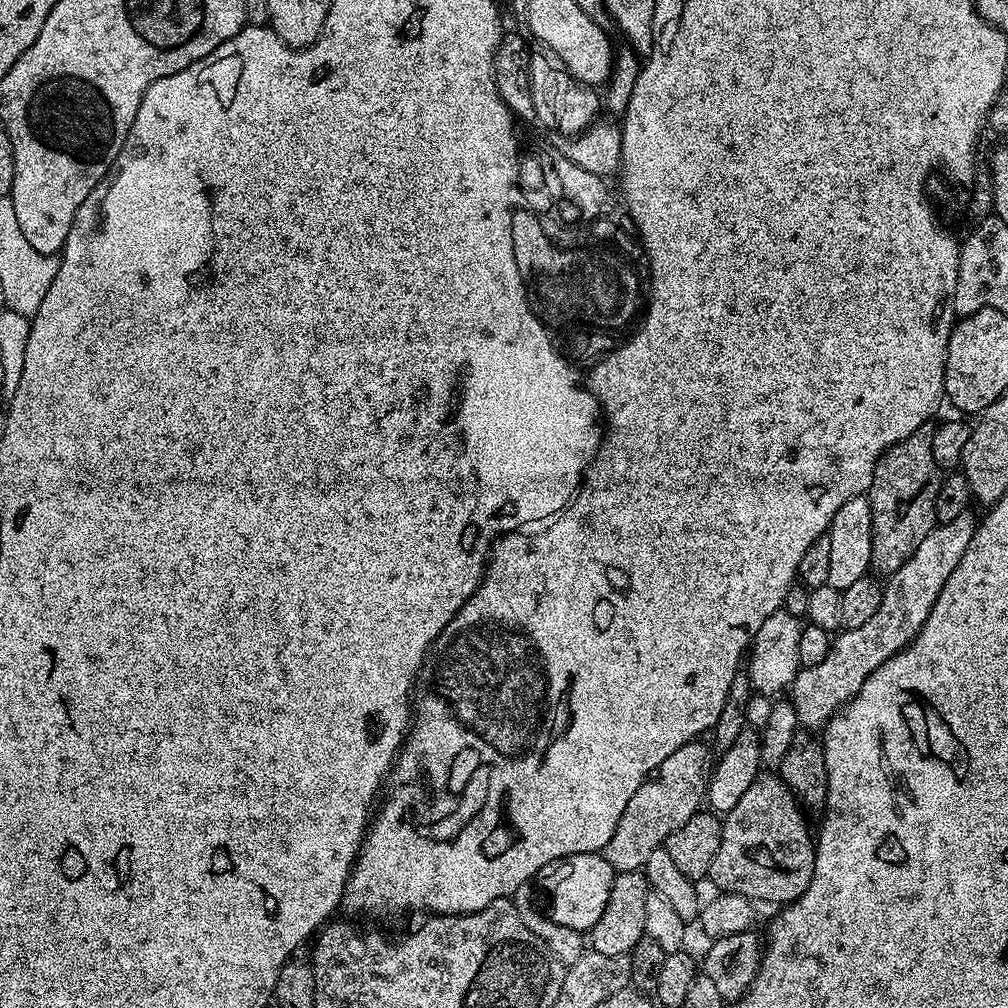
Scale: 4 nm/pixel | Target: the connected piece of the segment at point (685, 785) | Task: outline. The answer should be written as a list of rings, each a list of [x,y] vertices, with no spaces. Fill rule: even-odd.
[[[693,742],[678,746],[670,758],[656,767],[654,775],[645,780],[634,798],[622,810],[618,826],[614,826],[614,838],[606,842],[602,854],[615,872],[639,872],[646,858],[663,845],[668,835],[674,834],[678,826],[686,826],[690,818],[701,811],[706,800],[708,781],[714,767],[714,756],[704,742]]]

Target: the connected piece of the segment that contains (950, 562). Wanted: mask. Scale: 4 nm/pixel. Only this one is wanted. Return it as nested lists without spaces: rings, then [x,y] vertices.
[[[967,511],[958,514],[954,522],[937,523],[930,534],[922,538],[918,550],[914,550],[914,554],[910,554],[910,558],[887,577],[888,584],[886,580],[878,614],[862,626],[841,631],[832,640],[832,648],[818,666],[801,667],[790,687],[790,703],[801,729],[823,729],[829,718],[841,711],[858,690],[862,690],[862,682],[866,682],[882,662],[908,647],[908,643],[919,634],[926,618],[930,618],[930,610],[934,610],[934,602],[938,602],[938,594],[942,594],[942,586],[946,586],[946,578],[954,574],[954,566],[962,562],[962,554],[966,554],[966,546],[970,546],[970,538],[974,538],[978,520],[972,515]]]

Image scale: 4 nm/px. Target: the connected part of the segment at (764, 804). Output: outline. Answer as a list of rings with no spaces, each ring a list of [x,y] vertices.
[[[761,774],[757,776],[755,782],[750,786],[750,790],[746,790],[746,794],[742,794],[742,799],[738,801],[738,806],[734,806],[734,810],[730,810],[722,820],[722,838],[718,846],[718,854],[714,854],[714,862],[710,862],[710,870],[707,879],[713,880],[717,884],[721,893],[733,892],[739,896],[746,897],[747,900],[759,902],[765,900],[768,904],[776,904],[775,906],[783,906],[792,903],[800,897],[806,890],[806,886],[810,886],[810,878],[814,874],[814,862],[816,861],[816,845],[814,843],[814,832],[808,829],[808,820],[805,809],[802,807],[799,799],[788,788],[787,784],[776,774]]]

